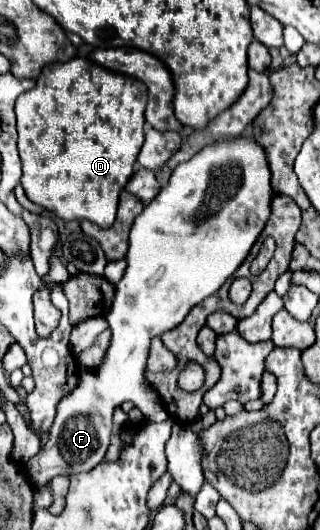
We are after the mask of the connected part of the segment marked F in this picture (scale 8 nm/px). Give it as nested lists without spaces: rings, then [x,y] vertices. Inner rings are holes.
[[[232,138],[220,140],[210,146],[204,146],[194,158],[182,162],[174,168],[168,184],[160,190],[160,194],[142,210],[142,214],[134,220],[130,230],[130,248],[126,254],[126,274],[116,284],[112,308],[106,316],[112,342],[106,352],[104,364],[92,374],[92,370],[80,372],[80,384],[72,394],[62,398],[58,404],[56,420],[49,430],[48,442],[42,450],[32,456],[24,470],[28,482],[34,488],[42,488],[54,476],[70,476],[78,472],[88,472],[96,464],[104,460],[104,454],[110,444],[112,434],[112,412],[122,402],[134,402],[140,412],[146,416],[146,422],[164,422],[168,414],[164,406],[158,402],[158,394],[146,382],[146,354],[150,348],[150,340],[160,336],[166,330],[176,328],[186,314],[204,298],[214,294],[246,260],[250,248],[258,240],[270,218],[270,202],[272,202],[272,186],[270,186],[270,166],[266,158],[266,150],[252,138]]]

